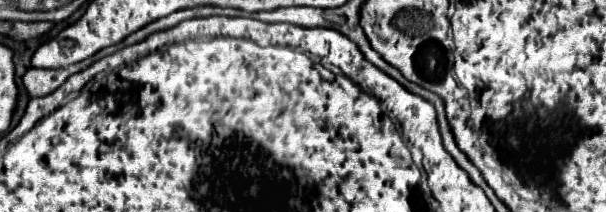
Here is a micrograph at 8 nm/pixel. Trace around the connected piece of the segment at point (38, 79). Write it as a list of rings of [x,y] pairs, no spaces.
[[[114,45],[110,49],[102,49],[98,51],[94,57],[88,57],[86,61],[80,61],[78,65],[68,65],[66,69],[28,69],[26,75],[22,77],[22,83],[24,83],[24,89],[26,89],[26,95],[28,97],[42,97],[42,95],[48,95],[52,93],[54,89],[58,89],[70,75],[78,73],[78,71],[84,71],[86,67],[90,67],[92,63],[96,63],[98,59],[114,53],[120,45]]]

